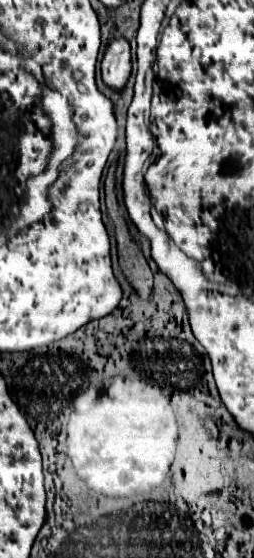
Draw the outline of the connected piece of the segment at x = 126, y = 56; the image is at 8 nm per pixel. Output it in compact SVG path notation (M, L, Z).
M121 37L109 45L101 61L101 81L113 91L123 91L129 75L131 75L129 43Z

